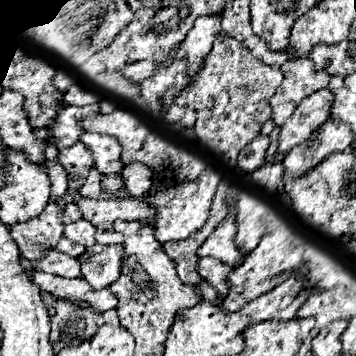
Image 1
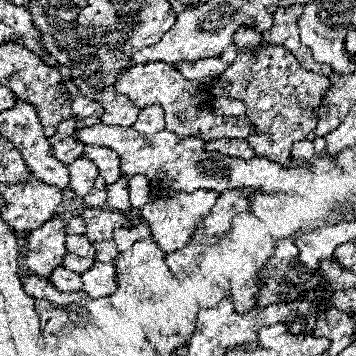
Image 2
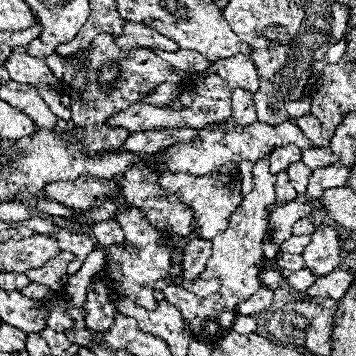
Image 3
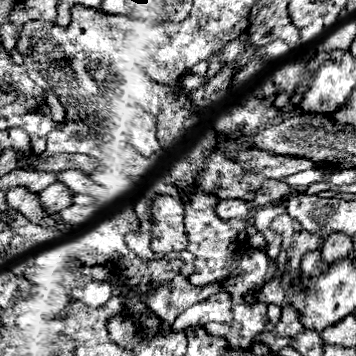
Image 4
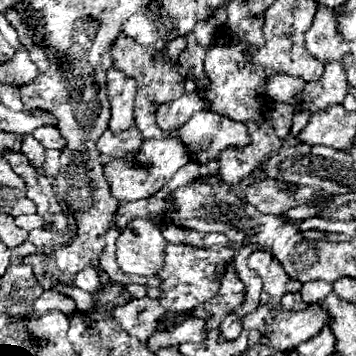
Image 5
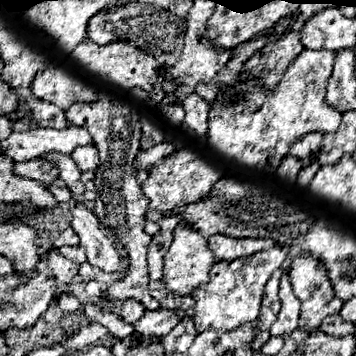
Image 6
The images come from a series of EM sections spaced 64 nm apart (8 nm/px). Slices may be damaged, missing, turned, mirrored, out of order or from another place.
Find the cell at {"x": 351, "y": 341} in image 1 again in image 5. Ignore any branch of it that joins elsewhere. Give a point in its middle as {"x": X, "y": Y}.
{"x": 324, "y": 345}

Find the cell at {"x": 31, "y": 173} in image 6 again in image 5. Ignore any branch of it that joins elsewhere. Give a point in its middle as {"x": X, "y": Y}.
{"x": 1, "y": 141}

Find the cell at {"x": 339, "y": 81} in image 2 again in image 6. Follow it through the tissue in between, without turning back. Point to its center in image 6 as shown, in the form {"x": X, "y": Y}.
{"x": 347, "y": 140}

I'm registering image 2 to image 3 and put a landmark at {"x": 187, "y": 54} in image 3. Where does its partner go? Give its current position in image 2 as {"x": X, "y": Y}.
{"x": 208, "y": 64}

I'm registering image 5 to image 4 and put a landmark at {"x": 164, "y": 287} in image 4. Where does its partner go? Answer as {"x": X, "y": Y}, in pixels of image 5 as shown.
{"x": 134, "y": 308}

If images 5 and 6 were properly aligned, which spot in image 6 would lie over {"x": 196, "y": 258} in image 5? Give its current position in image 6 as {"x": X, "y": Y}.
{"x": 239, "y": 271}

